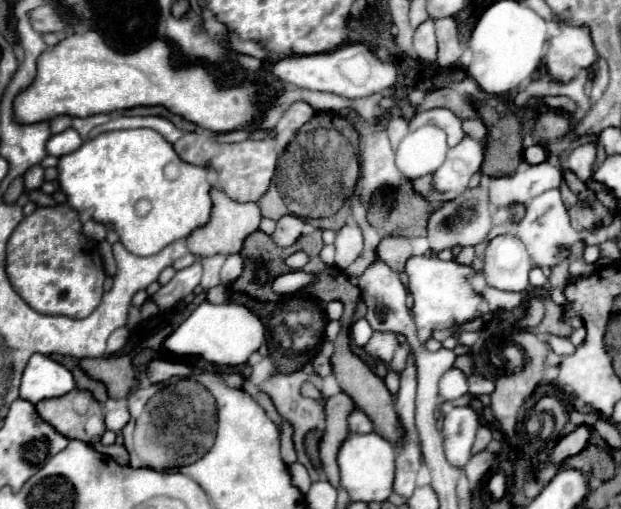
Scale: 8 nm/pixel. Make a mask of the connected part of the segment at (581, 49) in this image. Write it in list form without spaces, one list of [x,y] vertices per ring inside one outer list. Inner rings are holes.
[[[562,19],[560,21],[560,35],[550,39],[548,51],[542,57],[542,67],[536,69],[536,73],[532,73],[532,79],[548,77],[556,83],[568,83],[568,81],[576,79],[582,69],[588,69],[596,59],[598,59],[598,55],[592,45],[592,37],[588,33],[588,27],[586,25],[572,25],[570,21]]]

